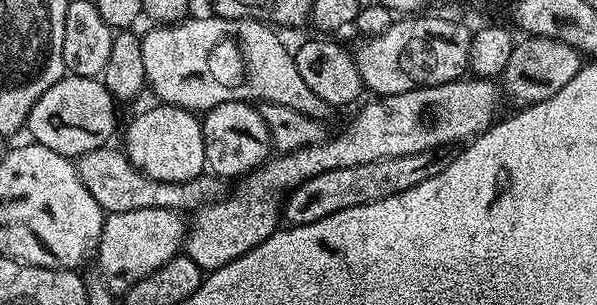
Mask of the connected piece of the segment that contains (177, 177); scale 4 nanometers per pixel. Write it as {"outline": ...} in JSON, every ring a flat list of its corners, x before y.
{"outline":[[155,106,142,112,129,125,128,137,122,144,128,160,142,173,146,173,146,177,154,177,158,181,181,183,205,174,201,120,185,107]]}

